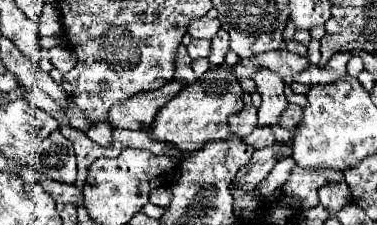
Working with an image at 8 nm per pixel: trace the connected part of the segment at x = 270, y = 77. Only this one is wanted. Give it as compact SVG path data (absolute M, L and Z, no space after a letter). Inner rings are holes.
M260 67L254 71L252 79L256 81L256 91L262 95L262 105L258 109L258 125L272 125L276 139L286 143L290 139L290 131L278 127L278 117L286 107L282 77L266 67Z

